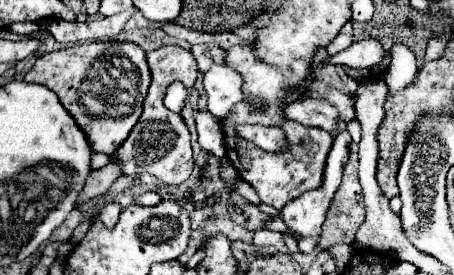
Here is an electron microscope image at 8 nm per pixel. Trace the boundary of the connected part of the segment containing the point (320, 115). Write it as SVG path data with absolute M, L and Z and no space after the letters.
M298 98L284 106L284 118L300 122L304 126L316 126L332 132L338 120L338 112L326 100Z

